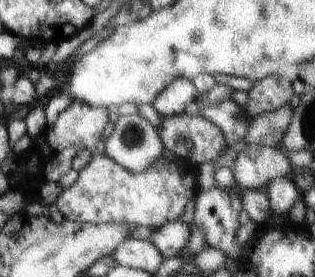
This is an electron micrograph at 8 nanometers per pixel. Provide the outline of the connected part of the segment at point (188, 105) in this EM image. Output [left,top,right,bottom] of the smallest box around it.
[153,77,198,117]

